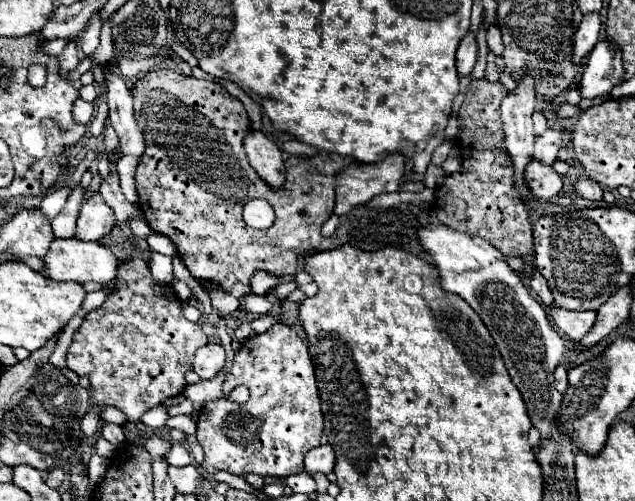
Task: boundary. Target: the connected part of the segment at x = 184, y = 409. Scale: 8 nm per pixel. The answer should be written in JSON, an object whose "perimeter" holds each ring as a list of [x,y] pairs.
{"perimeter":[[[186,399],[178,405],[168,407],[167,411],[170,417],[174,417],[177,415],[191,415],[194,412],[194,408],[192,402]]]}

